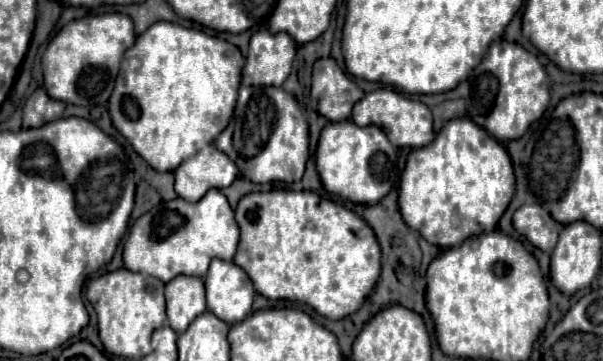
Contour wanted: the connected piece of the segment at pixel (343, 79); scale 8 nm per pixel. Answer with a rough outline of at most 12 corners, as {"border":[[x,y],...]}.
{"border":[[333,57],[313,65],[311,107],[329,121],[351,117],[363,91]]}

